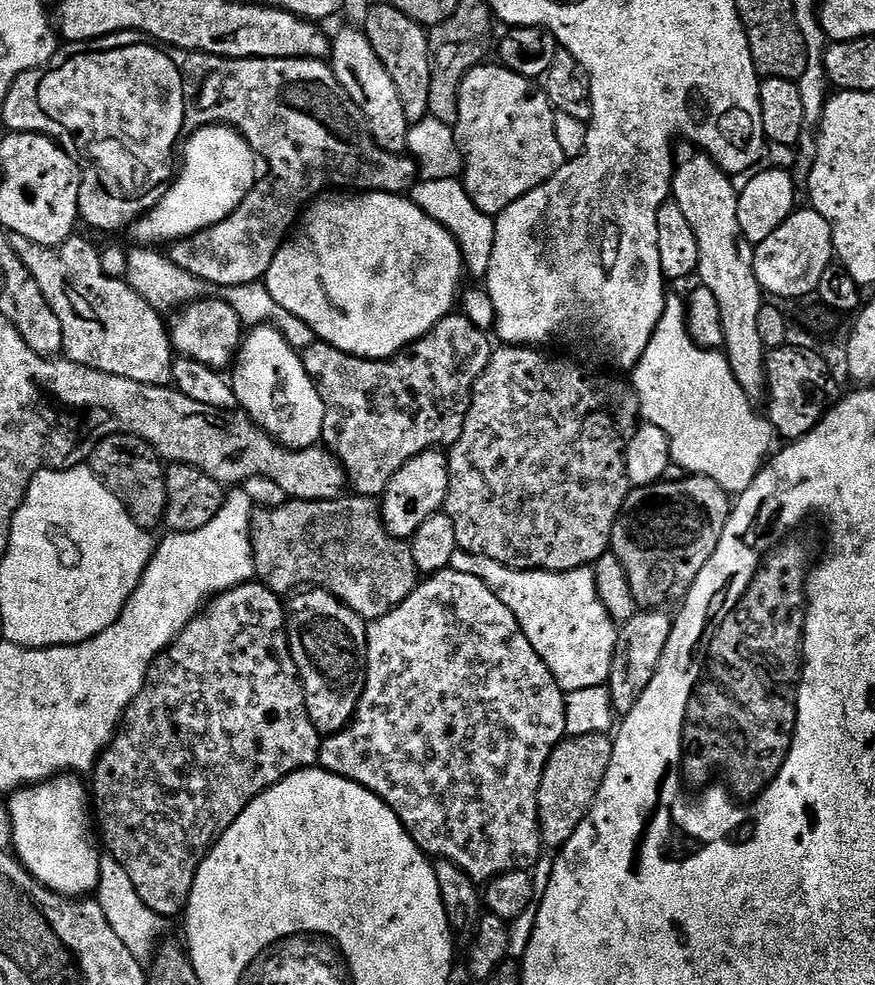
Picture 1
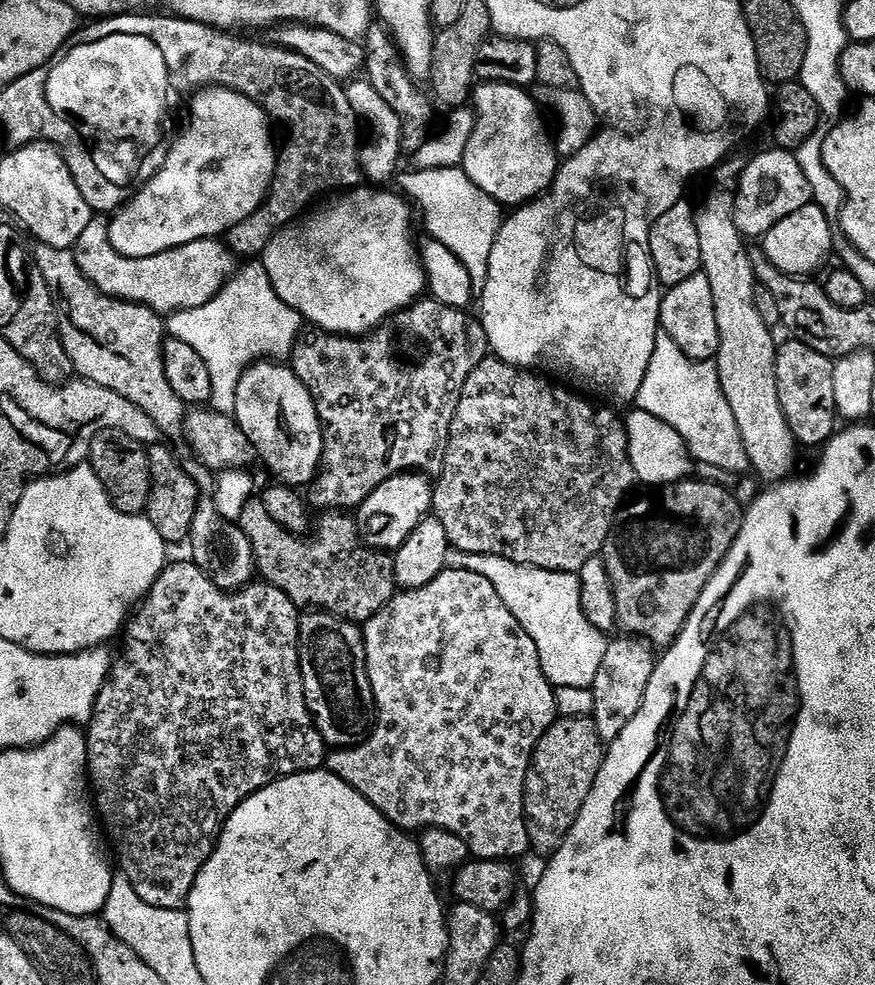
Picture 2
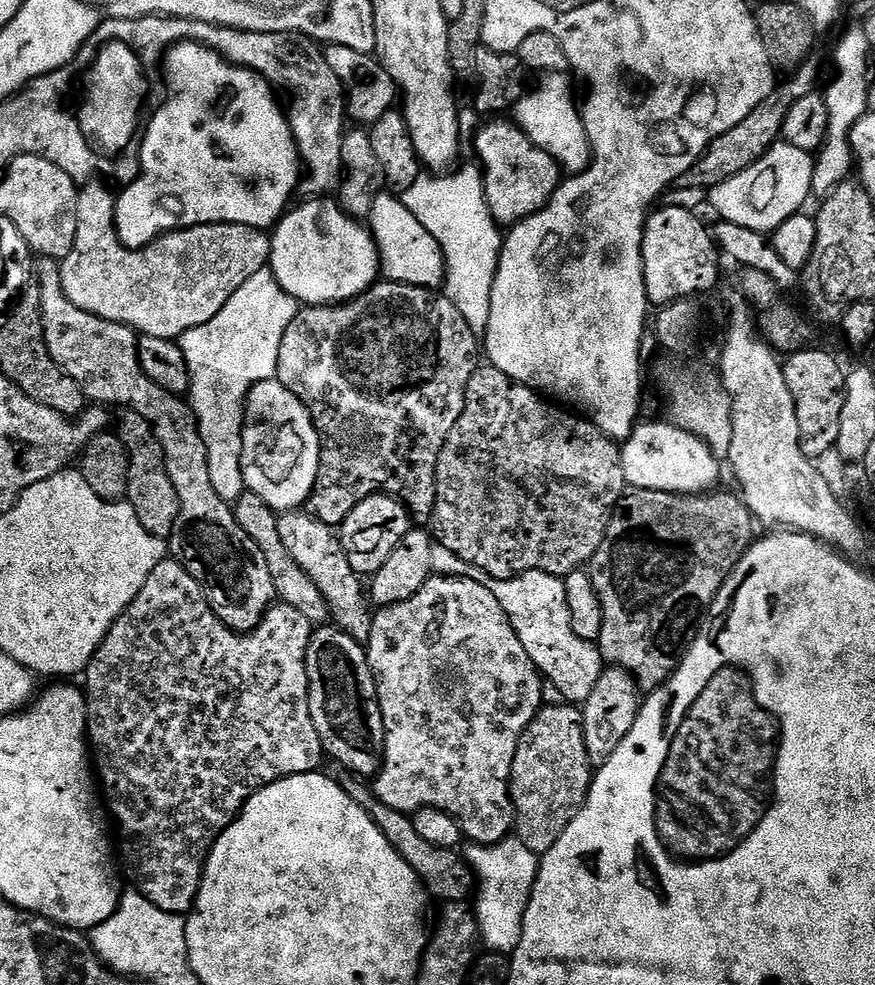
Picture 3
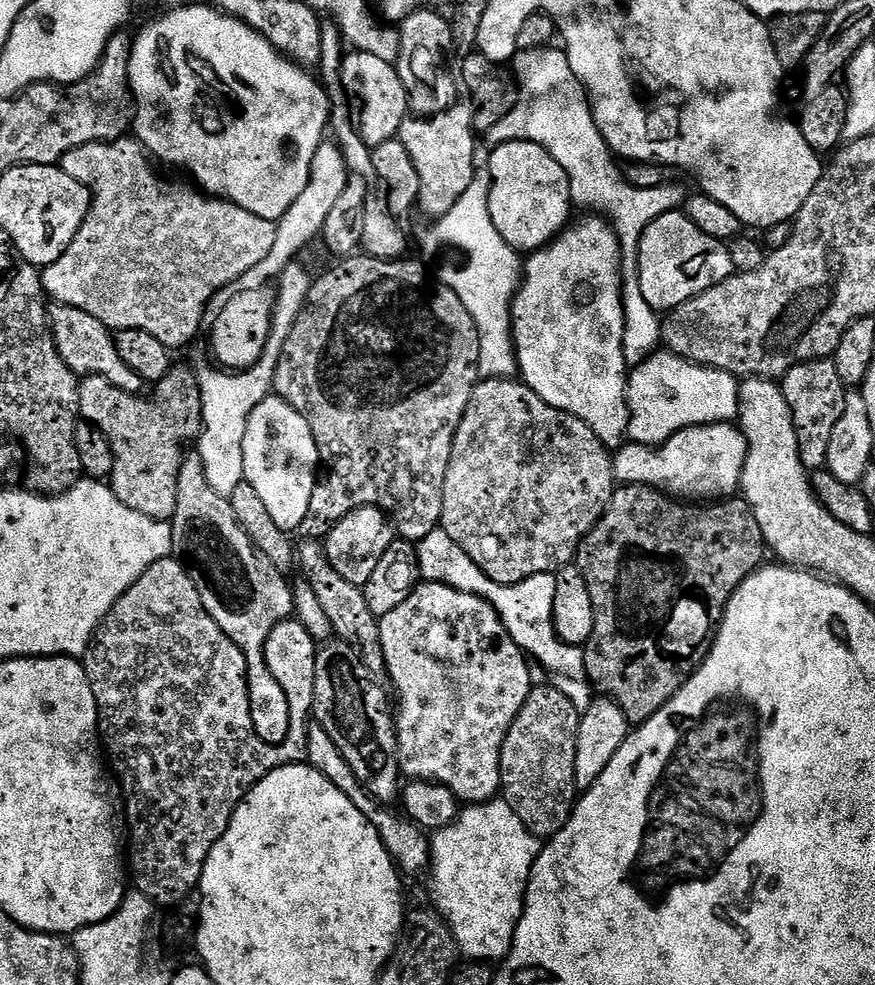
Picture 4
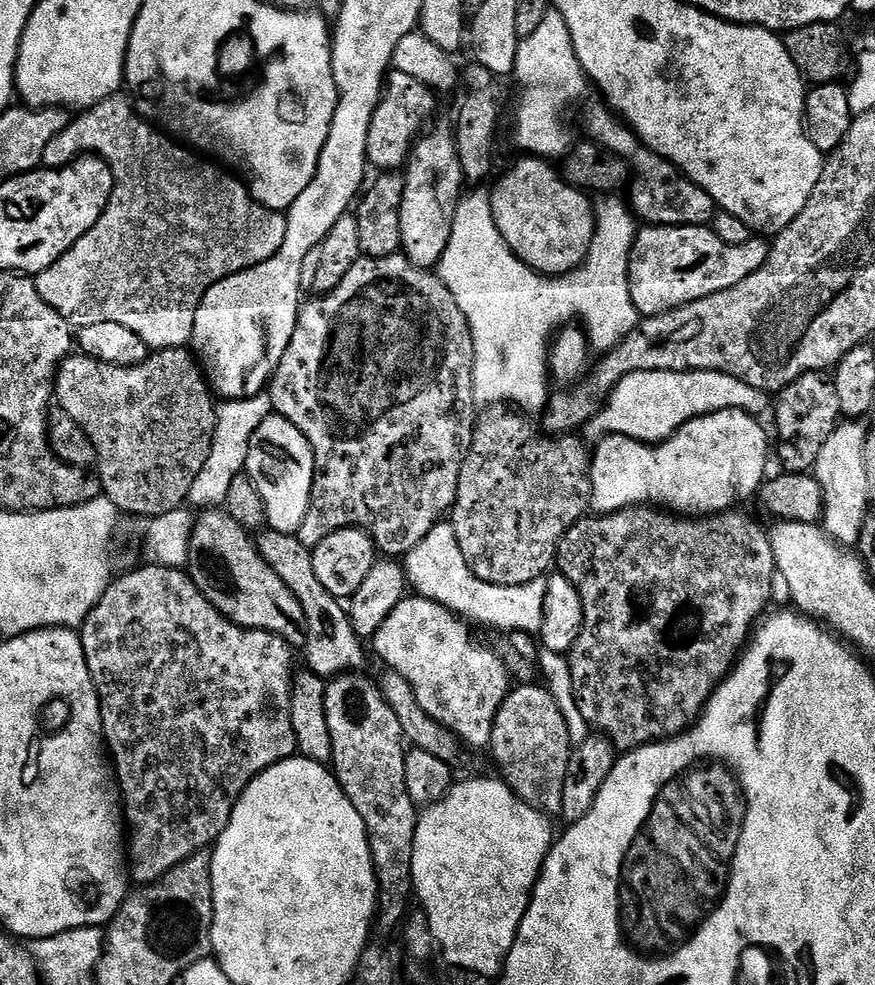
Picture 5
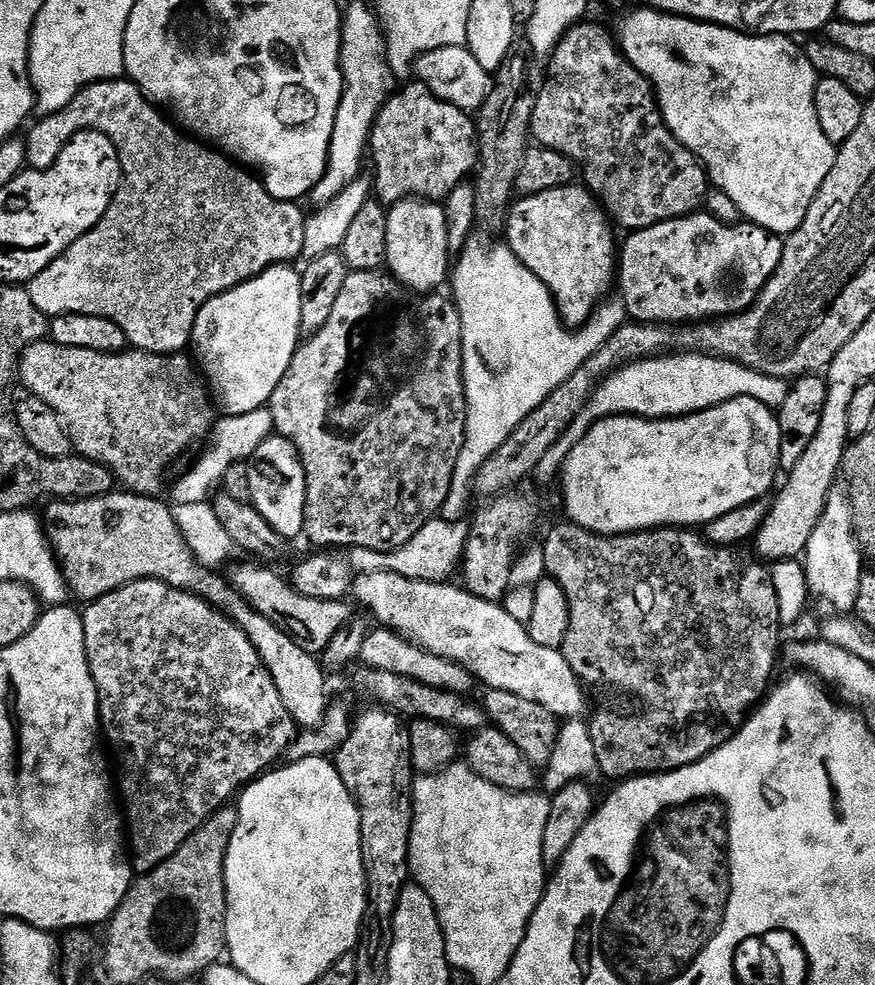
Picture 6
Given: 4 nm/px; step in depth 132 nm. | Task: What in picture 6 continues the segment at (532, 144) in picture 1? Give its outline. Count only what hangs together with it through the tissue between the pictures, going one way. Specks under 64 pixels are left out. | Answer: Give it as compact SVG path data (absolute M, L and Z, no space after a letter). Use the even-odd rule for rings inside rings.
M576 187L555 188L542 194L520 196L508 213L506 225L507 247L519 258L522 266L526 266L526 270L530 270L547 286L552 301L556 303L557 314L572 330L583 328L584 323L609 295L607 292L612 288L612 279L616 280L618 276L618 240L616 244L612 237L610 217L587 187Z

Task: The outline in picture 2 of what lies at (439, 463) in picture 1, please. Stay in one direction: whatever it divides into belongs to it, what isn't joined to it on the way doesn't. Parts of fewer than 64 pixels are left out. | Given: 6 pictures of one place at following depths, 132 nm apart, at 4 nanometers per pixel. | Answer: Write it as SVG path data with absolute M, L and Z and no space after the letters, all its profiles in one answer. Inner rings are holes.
M405 474L382 482L382 486L378 486L378 490L374 490L374 494L370 494L355 513L360 539L378 552L395 553L402 542L414 534L418 522L429 519L433 487L433 481L424 474Z

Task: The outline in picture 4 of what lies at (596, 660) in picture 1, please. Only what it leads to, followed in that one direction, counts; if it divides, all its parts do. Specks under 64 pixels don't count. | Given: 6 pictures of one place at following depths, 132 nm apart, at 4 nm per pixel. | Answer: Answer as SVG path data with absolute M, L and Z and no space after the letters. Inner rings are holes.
M438 527L426 538L422 538L416 544L416 564L418 572L425 581L434 584L445 584L459 592L469 592L480 596L485 602L491 604L493 610L500 615L500 620L506 626L510 638L524 651L525 656L536 660L553 676L550 680L551 687L562 690L570 702L574 702L574 710L585 712L590 710L594 699L594 692L585 681L588 679L586 666L584 665L583 647L575 648L558 638L554 630L554 582L553 573L538 574L529 580L523 580L520 584L499 584L491 580L446 534L443 528Z

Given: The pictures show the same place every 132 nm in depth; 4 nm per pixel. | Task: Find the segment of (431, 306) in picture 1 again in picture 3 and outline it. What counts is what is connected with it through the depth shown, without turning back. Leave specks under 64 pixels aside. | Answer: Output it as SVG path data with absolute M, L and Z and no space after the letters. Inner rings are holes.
M308 198L303 202L285 211L271 233L271 270L282 290L301 305L347 304L377 283L381 275L375 239L335 199Z

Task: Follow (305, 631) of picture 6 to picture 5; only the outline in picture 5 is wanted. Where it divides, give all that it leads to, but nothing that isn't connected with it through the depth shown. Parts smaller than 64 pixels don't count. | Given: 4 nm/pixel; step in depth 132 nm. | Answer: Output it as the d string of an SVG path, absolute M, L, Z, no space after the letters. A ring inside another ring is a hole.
M204 510L195 517L188 546L188 563L186 571L192 577L194 586L202 590L202 594L221 614L240 628L257 628L263 632L273 632L281 636L293 649L303 649L306 642L306 614L302 614L302 606L298 606L298 598L286 590L286 582L266 566L266 562L258 554L249 529L243 528L230 514L223 510Z

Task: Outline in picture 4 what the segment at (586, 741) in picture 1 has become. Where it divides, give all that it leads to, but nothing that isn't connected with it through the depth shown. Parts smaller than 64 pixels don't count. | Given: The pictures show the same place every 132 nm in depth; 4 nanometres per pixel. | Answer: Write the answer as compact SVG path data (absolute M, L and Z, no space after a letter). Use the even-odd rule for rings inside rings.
M551 686L533 687L503 742L500 755L502 798L510 810L522 818L526 830L537 838L551 838L561 832L568 825L577 803L574 750L578 750L580 714L562 690Z

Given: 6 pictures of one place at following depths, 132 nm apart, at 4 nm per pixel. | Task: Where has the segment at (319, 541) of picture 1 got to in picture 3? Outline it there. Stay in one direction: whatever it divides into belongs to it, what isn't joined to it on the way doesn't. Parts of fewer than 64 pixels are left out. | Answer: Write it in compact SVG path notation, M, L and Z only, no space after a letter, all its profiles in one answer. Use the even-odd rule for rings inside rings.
M247 490L234 502L234 511L238 526L242 526L242 530L246 530L250 538L254 538L258 550L262 550L266 557L266 566L270 566L270 578L274 578L274 590L279 603L294 606L294 610L306 614L306 618L311 620L313 625L323 625L330 616L326 598L322 596L322 590L318 590L318 586L310 580L306 570L302 570L302 566L298 566L294 558L290 558L290 553L286 551L286 545L282 543L282 538L278 534L277 513L273 512L270 506L266 506L266 502L258 498L258 494Z

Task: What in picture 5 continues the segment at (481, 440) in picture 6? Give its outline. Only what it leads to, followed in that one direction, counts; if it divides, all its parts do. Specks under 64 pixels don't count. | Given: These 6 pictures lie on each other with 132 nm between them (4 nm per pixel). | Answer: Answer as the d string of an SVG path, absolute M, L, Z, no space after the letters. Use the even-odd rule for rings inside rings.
M472 190L461 199L456 217L454 218L454 226L450 234L450 242L446 246L446 250L442 254L438 265L438 275L444 281L446 287L450 290L450 294L454 294L454 302L458 302L458 306L462 310L462 314L466 314L466 322L470 322L470 330L474 338L474 398L477 405L480 406L511 406L513 409L519 410L524 414L537 414L545 411L548 398L550 395L550 345L557 332L561 328L571 325L575 316L580 316L579 323L586 329L588 343L593 349L597 348L597 353L603 354L609 352L612 348L617 348L619 344L633 332L637 324L640 323L642 317L634 306L634 298L630 298L630 282L627 274L630 270L630 258L632 257L632 247L636 241L636 233L638 231L638 220L634 215L631 207L627 203L620 201L621 197L616 194L609 195L607 198L600 198L595 201L596 209L596 233L592 239L592 245L588 251L588 256L584 259L583 265L574 269L573 272L567 272L564 276L549 278L541 276L533 268L528 268L519 260L510 250L510 246L506 246L506 242L502 238L502 234L498 230L498 226L492 217L492 194L491 191L478 192L482 190Z

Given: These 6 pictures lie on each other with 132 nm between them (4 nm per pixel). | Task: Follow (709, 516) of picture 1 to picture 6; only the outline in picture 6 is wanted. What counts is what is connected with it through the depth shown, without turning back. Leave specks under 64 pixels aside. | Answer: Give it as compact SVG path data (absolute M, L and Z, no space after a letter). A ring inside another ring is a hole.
M571 522L563 523L564 524L558 525L557 528L550 529L548 537L544 540L544 568L548 571L545 573L547 573L551 579L556 580L558 586L562 586L562 590L566 590L566 602L570 602L570 630L566 630L566 638L564 639L562 649L566 662L570 662L570 668L574 670L574 674L580 679L581 684L585 686L591 686L591 684L593 684L596 688L621 688L622 691L629 692L632 696L640 696L641 702L648 707L645 712L636 712L633 716L619 716L616 712L600 712L593 720L590 720L592 737L594 738L594 754L596 755L599 771L603 773L603 775L605 772L605 774L612 779L612 782L631 780L633 776L647 776L658 772L673 772L675 768L685 768L694 762L698 762L702 758L706 758L711 752L718 750L726 742L730 742L730 738L734 738L734 734L740 731L740 727L742 727L744 721L748 719L757 701L759 701L774 684L772 675L776 672L776 659L780 656L780 633L782 633L782 627L779 618L778 591L775 590L775 584L772 581L772 568L769 567L767 563L761 562L751 555L749 555L750 557L743 556L743 554L740 553L743 551L737 550L736 548L719 548L717 544L710 544L707 539L696 530L686 528L650 528L646 532L626 532L622 536L602 536L599 532L591 532L588 528L580 528Z

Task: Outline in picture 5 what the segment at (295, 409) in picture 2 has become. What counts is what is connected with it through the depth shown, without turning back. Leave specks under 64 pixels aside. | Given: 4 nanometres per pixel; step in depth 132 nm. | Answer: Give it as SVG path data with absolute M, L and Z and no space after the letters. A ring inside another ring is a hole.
M273 414L266 417L262 426L258 426L258 430L254 430L254 434L250 438L246 475L252 479L254 486L258 486L258 494L262 494L264 513L268 515L268 528L293 534L299 530L302 526L302 518L306 518L306 510L310 506L310 494L315 473L316 463L310 442L306 442L302 430L298 430L298 426L294 426L294 422Z

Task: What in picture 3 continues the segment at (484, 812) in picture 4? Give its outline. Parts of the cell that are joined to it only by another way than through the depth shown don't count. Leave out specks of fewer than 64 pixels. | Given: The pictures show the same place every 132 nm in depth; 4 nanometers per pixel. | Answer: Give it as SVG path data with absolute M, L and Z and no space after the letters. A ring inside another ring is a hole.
M518 838L497 844L472 844L469 849L466 861L478 881L474 907L483 947L492 954L511 954L520 945L524 915L532 897L540 860L537 853L530 851Z

